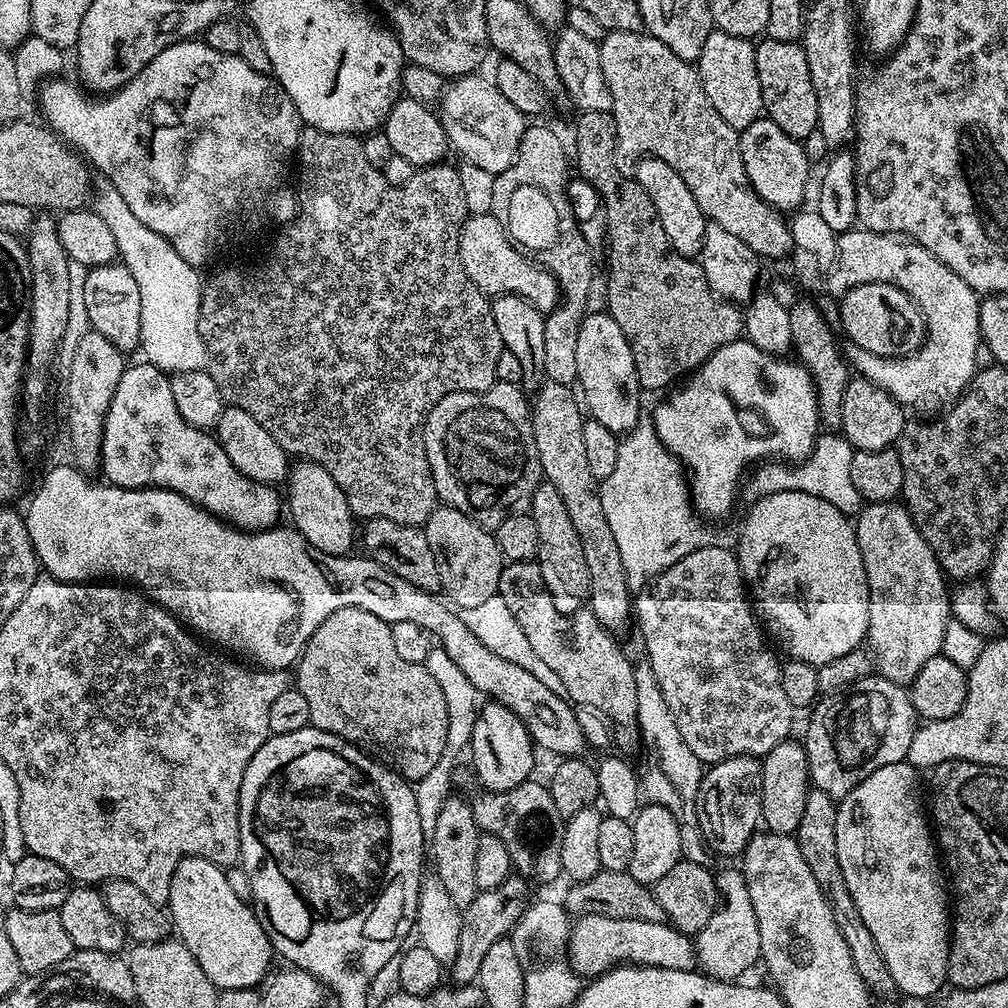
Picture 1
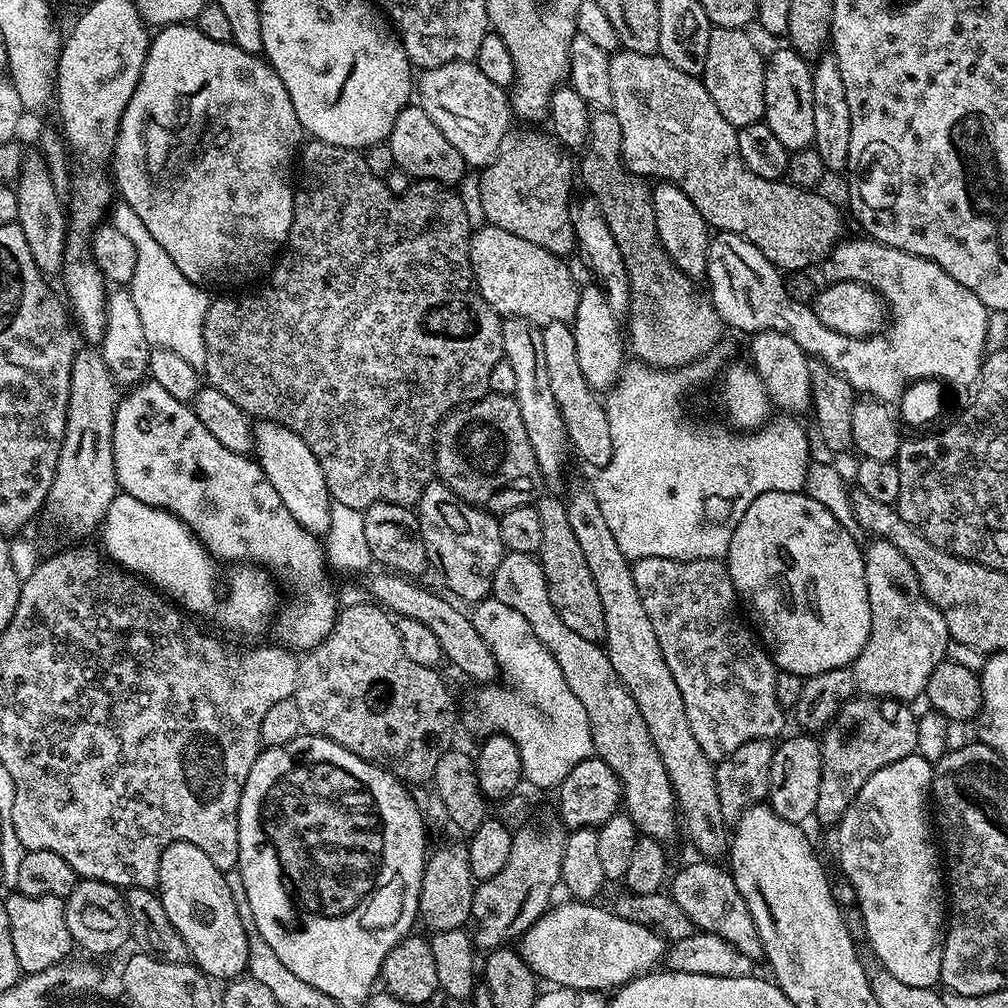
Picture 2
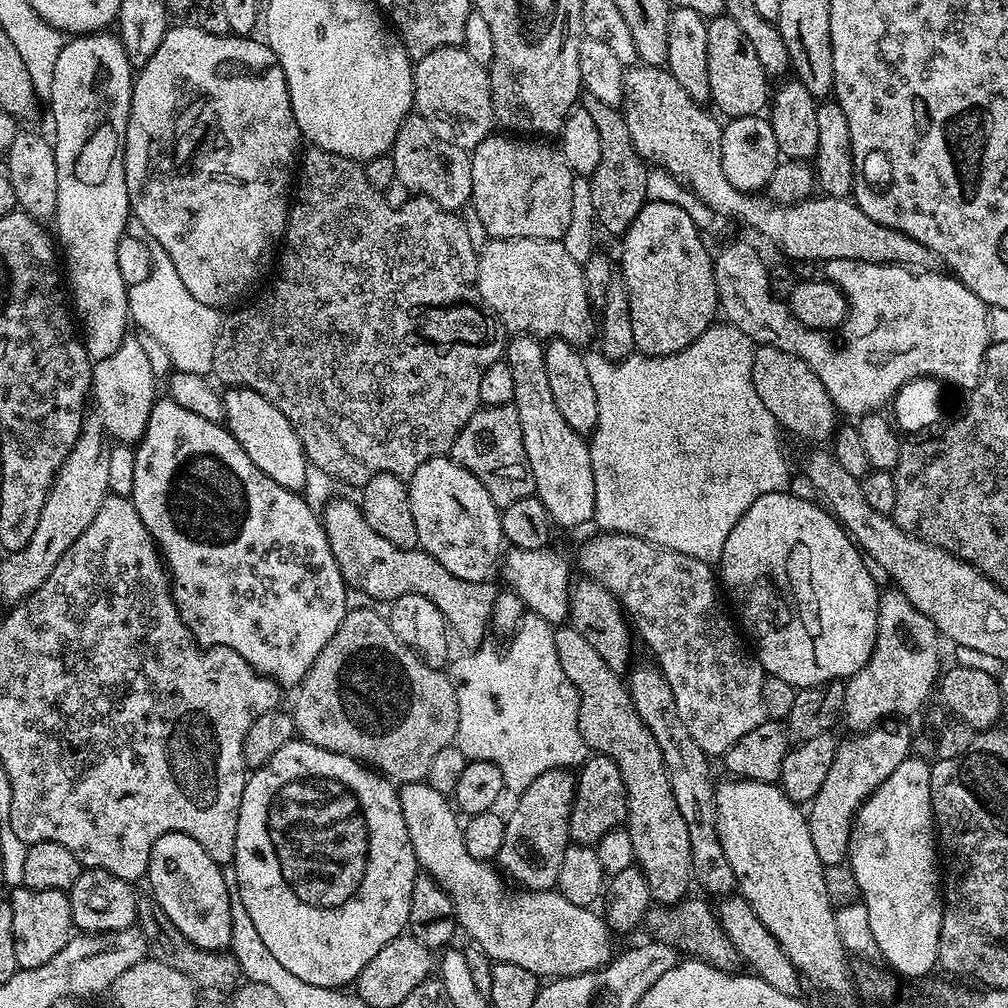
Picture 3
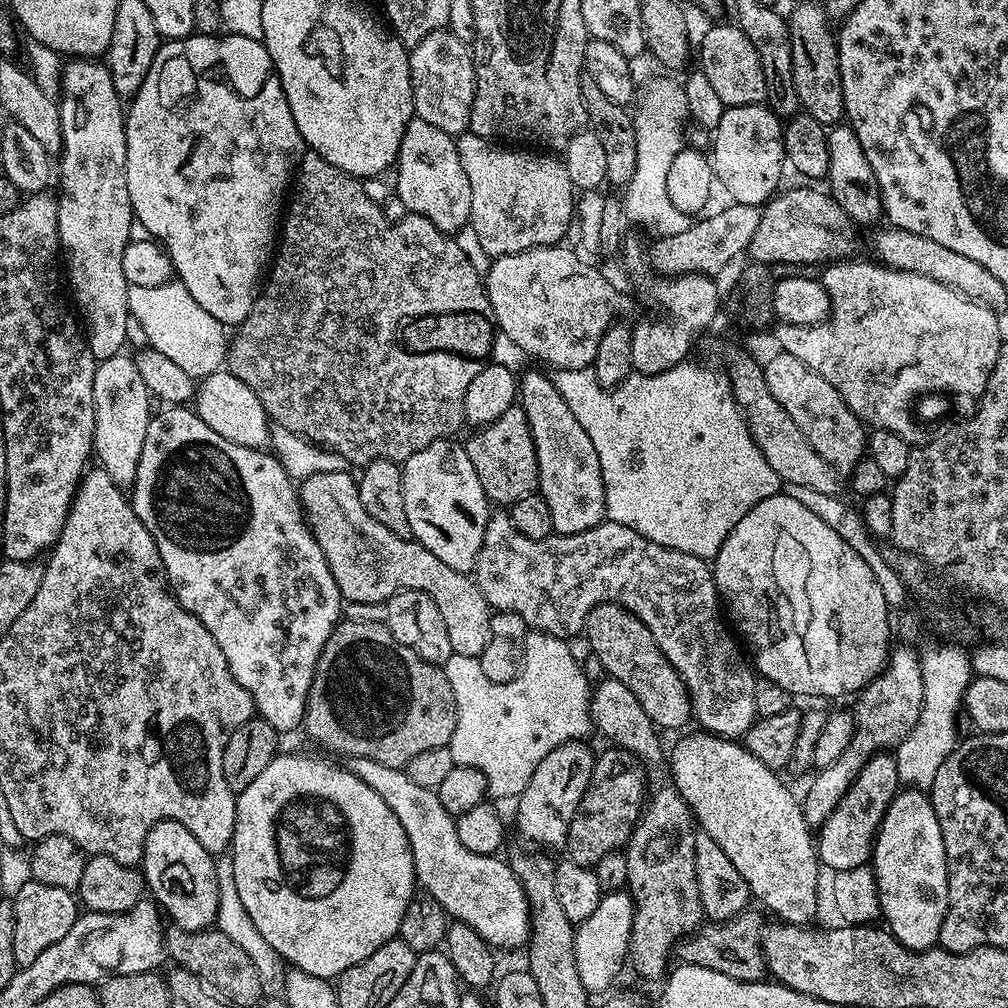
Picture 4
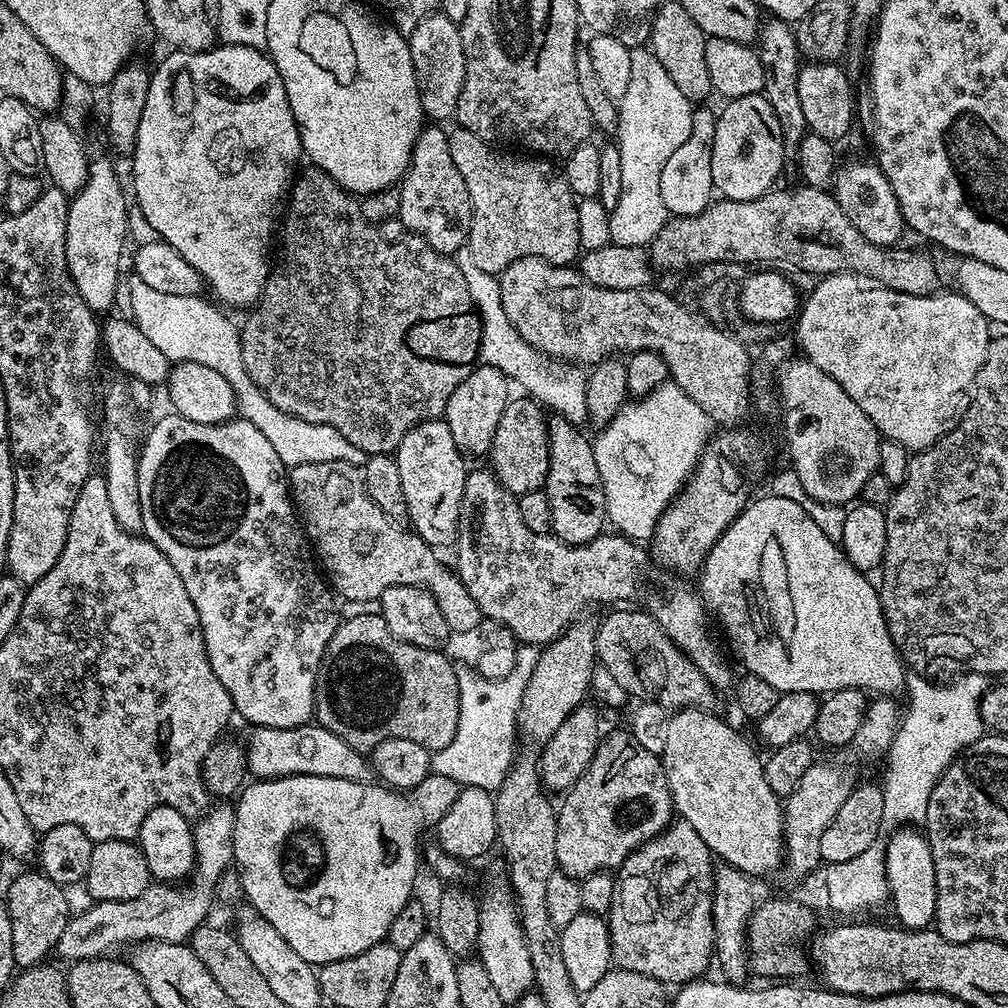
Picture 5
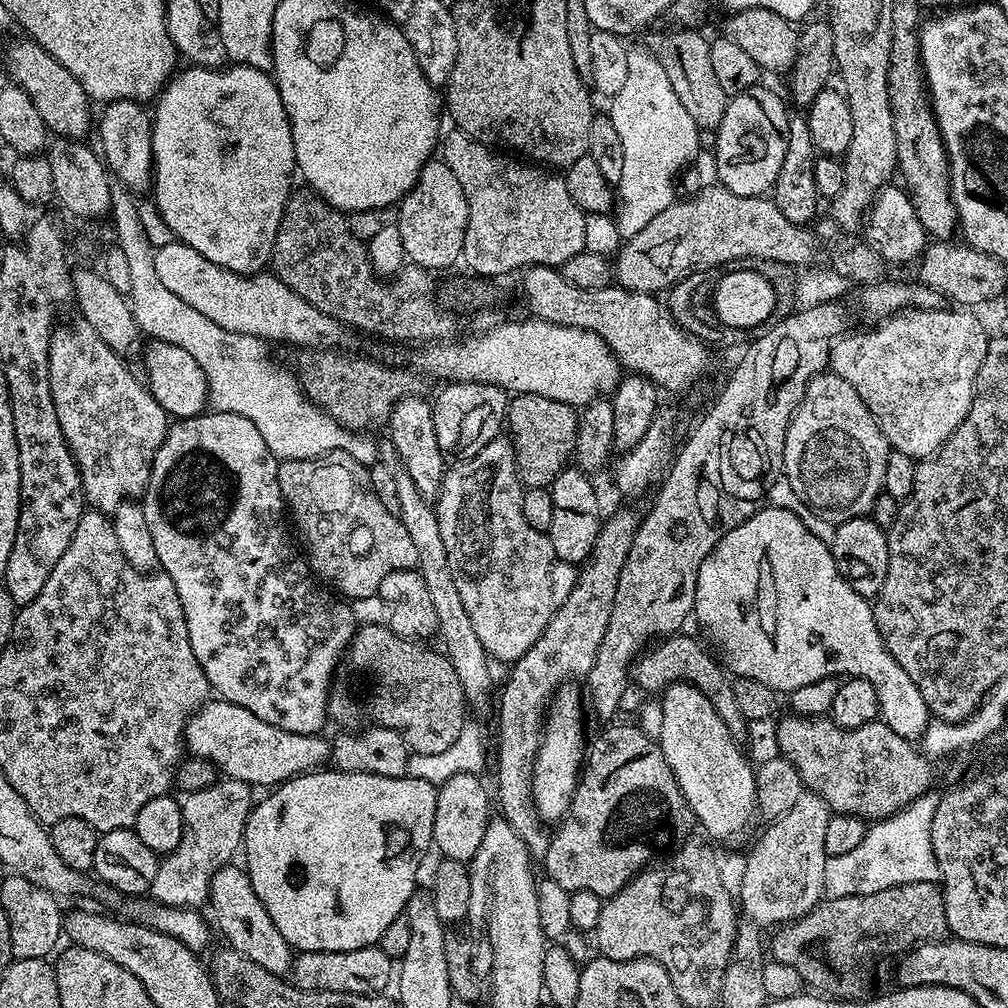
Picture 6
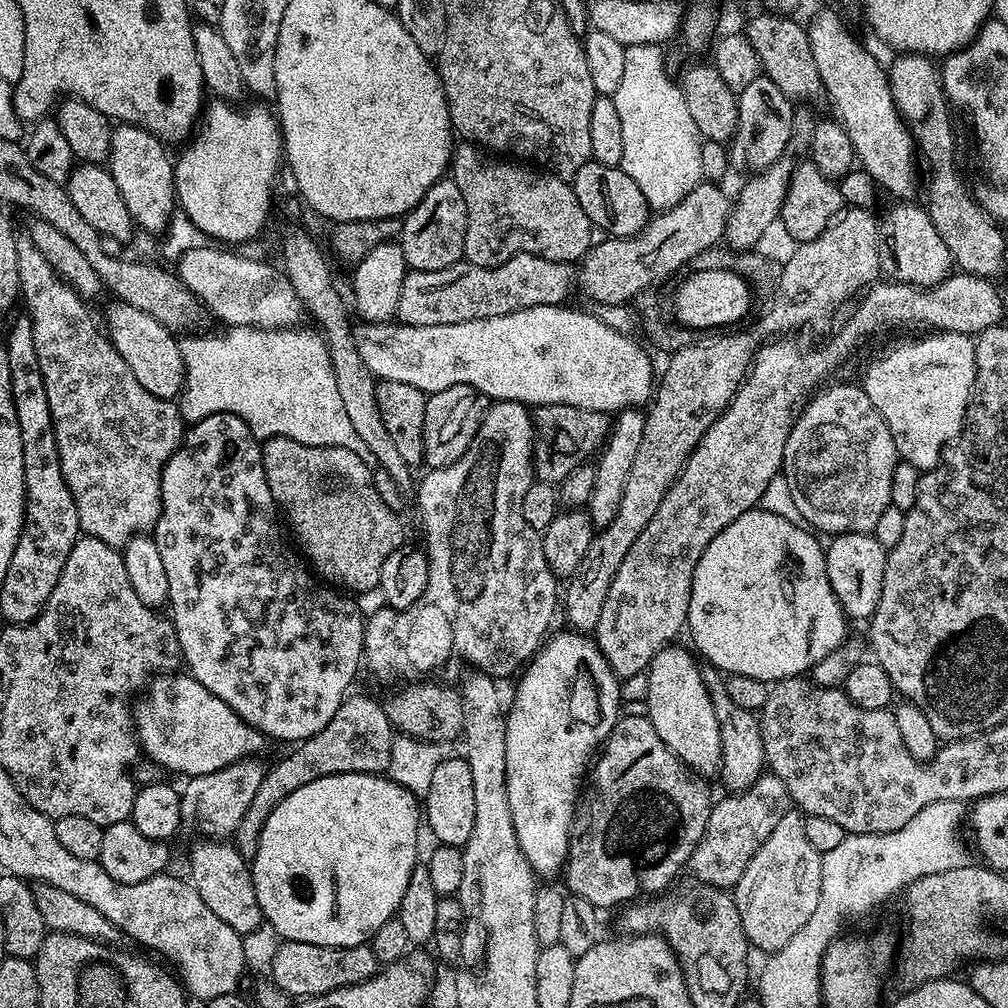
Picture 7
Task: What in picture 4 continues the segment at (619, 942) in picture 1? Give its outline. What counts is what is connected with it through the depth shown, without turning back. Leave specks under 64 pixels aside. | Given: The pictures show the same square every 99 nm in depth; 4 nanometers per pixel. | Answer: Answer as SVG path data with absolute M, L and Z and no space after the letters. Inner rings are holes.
M357 756L351 757L346 766L355 776L362 778L362 782L366 782L366 786L370 786L370 790L374 790L378 798L386 802L386 806L390 806L394 818L402 822L402 830L406 830L410 842L417 885L427 895L432 896L434 902L438 902L453 921L460 921L476 931L493 949L523 949L530 935L528 899L514 874L511 863L507 859L500 860L499 855L487 856L474 854L474 850L466 850L466 846L462 846L462 841L458 839L455 819L448 813L446 806L442 806L439 794L426 786L418 786L418 782L414 782L414 778L410 778L404 768L382 766L382 762L374 762L374 758Z

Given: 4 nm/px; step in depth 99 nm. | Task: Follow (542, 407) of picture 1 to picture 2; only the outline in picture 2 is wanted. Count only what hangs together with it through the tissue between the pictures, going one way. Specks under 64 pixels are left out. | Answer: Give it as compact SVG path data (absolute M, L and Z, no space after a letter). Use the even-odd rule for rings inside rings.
M580 488L566 496L566 503L566 518L570 518L570 527L578 537L578 546L582 546L590 578L594 578L594 586L598 586L598 598L602 602L604 615L602 647L610 658L610 666L614 666L626 690L634 702L638 702L638 710L642 710L646 730L650 730L650 738L654 738L662 766L666 766L683 827L684 824L688 827L693 846L704 855L701 857L720 858L716 856L729 851L730 832L724 829L726 821L718 802L716 764L704 753L702 746L698 746L690 730L690 722L686 722L682 690L678 690L678 682L674 682L674 674L670 674L670 666L666 666L662 646L658 646L658 634L654 634L650 614L646 614L638 586L634 586L632 564L614 539L595 491L588 489L587 492Z

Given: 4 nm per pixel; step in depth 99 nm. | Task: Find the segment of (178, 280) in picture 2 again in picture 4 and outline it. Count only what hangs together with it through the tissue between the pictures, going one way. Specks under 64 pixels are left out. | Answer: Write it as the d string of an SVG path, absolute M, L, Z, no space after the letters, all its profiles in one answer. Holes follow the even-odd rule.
M169 282L149 288L129 287L128 310L138 318L138 326L146 330L147 347L158 354L166 354L166 358L171 358L186 374L203 378L225 367L230 339L226 326L218 322L218 318L206 314L206 310L190 298L190 290L186 290L184 284Z

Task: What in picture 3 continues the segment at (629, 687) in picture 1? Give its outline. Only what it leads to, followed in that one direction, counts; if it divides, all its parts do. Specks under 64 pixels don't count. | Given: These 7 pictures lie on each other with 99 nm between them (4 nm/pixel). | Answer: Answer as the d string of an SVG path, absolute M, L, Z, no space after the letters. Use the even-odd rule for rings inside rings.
M571 626L557 627L555 634L558 662L580 701L578 730L588 749L609 756L622 774L628 795L626 827L630 842L634 842L636 864L649 884L651 899L656 904L677 904L689 895L688 887L694 884L690 833L678 811L678 802L674 802L662 750L658 750L658 742L654 742L654 734L650 734L646 722L638 718L627 683L598 658L590 642Z

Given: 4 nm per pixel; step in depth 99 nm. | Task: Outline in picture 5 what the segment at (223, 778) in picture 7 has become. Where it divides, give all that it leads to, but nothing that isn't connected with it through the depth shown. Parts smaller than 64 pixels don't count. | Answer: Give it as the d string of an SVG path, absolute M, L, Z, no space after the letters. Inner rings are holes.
M228 802L213 803L195 821L192 838L196 851L196 867L191 881L192 892L187 892L180 888L184 886L177 886L172 882L152 882L146 890L142 890L142 894L138 894L138 898L122 902L101 900L89 903L85 912L80 912L77 916L75 913L69 919L66 930L62 930L62 938L58 938L56 943L55 955L60 955L67 962L99 960L119 953L116 952L119 948L139 946L146 940L185 943L193 930L209 919L208 911L212 908L212 902L214 903L217 884L224 872L233 867L232 839L235 821L236 809Z

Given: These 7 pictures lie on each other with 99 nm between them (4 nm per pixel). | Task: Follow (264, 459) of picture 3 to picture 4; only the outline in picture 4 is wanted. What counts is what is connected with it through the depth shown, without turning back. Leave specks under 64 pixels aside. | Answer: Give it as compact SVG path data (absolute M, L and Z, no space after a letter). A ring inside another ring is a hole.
M227 370L211 372L199 381L194 397L194 410L222 438L230 438L230 442L238 442L238 446L267 449L270 444L270 421L258 394L246 386L234 374Z

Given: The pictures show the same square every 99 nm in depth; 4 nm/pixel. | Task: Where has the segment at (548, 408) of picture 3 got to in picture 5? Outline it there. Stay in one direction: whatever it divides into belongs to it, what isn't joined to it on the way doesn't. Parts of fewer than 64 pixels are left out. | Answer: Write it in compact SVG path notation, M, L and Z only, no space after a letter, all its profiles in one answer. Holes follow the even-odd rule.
M552 414L547 421L550 466L542 490L550 498L551 535L557 536L563 544L588 544L606 528L602 478L598 474L598 462L594 462L592 440L584 437L576 429L579 427L564 416Z

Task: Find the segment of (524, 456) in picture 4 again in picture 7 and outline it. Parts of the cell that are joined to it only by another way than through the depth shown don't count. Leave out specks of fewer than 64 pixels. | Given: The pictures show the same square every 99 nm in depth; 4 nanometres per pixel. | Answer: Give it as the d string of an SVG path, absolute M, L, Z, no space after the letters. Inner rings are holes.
M542 404L535 409L536 438L532 445L532 470L535 479L559 485L572 468L595 457L612 430L609 413L582 410L565 404Z

